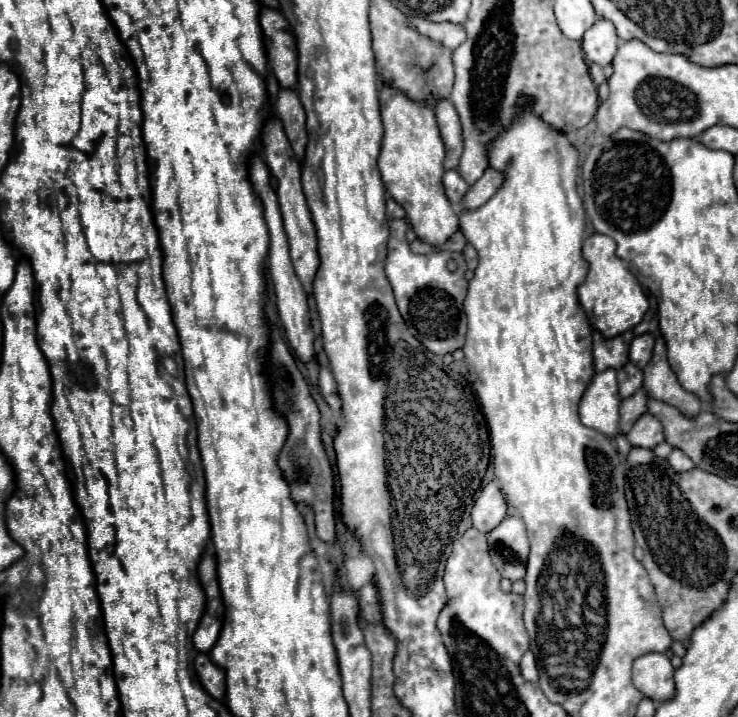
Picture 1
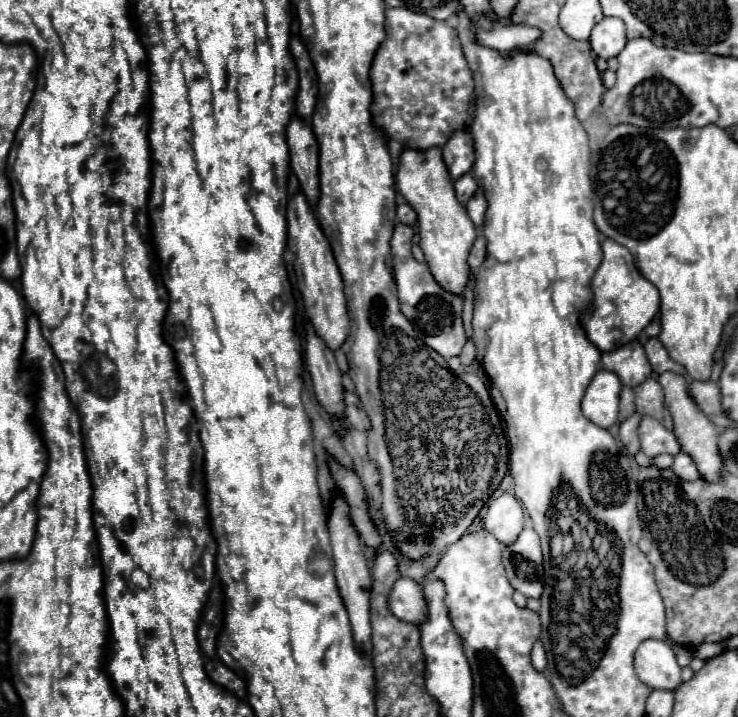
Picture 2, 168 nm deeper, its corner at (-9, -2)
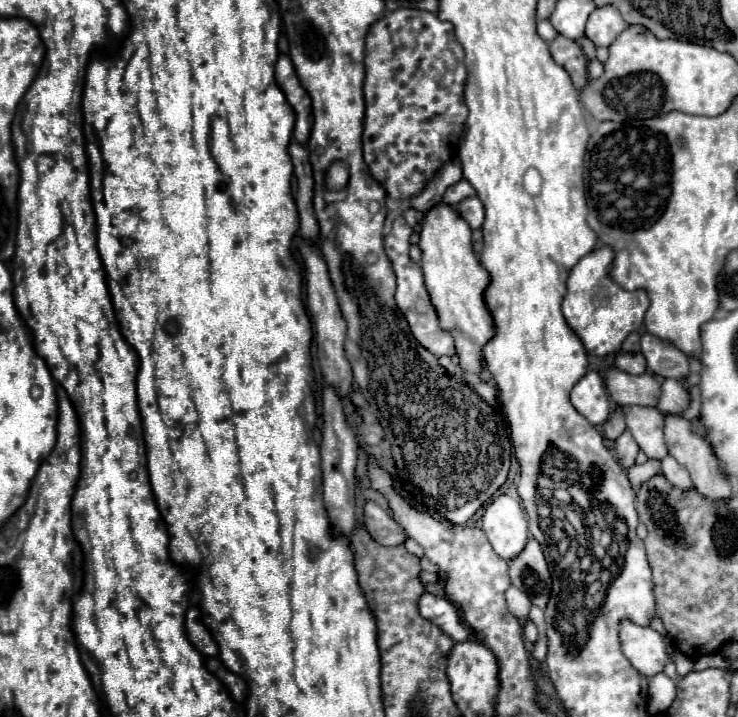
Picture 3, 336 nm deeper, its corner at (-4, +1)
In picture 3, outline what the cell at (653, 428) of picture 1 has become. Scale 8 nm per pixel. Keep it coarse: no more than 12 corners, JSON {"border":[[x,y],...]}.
{"border":[[625,405],[625,423],[649,459],[667,455],[665,415],[657,407]]}

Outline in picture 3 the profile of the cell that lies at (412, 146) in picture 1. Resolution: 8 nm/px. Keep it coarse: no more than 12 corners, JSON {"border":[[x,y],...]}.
{"border":[[455,207],[425,215],[425,285],[459,367],[495,335],[489,273]]}

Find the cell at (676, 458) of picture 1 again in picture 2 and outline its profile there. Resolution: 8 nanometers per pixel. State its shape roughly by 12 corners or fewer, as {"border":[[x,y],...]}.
{"border":[[684,452],[674,456],[672,470],[678,478],[698,480],[694,460]]}

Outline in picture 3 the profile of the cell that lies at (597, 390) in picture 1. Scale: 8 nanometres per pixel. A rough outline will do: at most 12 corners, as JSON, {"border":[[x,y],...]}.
{"border":[[587,371],[571,403],[593,425],[611,413],[603,377]]}

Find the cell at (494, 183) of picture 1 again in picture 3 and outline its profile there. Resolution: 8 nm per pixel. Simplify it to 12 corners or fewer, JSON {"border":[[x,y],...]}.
{"border":[[477,197],[463,199],[457,213],[479,229],[485,219],[485,209]]}

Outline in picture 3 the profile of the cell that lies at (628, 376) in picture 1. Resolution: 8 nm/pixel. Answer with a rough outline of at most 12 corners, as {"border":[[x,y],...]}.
{"border":[[621,407],[603,425],[603,435],[615,441],[625,431]]}

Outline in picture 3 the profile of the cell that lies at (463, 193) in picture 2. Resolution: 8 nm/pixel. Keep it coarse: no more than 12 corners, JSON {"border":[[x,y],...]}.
{"border":[[465,179],[445,191],[443,203],[457,205],[475,191]]}

